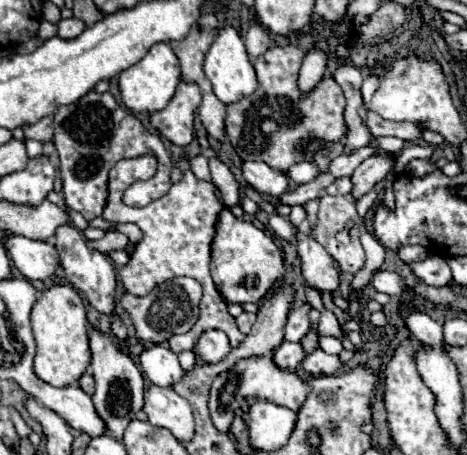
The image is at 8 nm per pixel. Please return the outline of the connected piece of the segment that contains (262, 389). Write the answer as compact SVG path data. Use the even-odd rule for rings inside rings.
M272 354L268 356L252 356L252 358L244 358L238 360L236 366L228 372L222 372L220 376L216 376L216 380L212 382L212 390L210 390L210 416L214 426L220 432L228 432L230 424L234 420L234 410L240 408L242 400L248 396L256 396L258 399L272 400L280 406L286 406L290 410L298 410L302 406L302 402L306 400L310 388L308 384L304 384L304 380L288 370L282 370L274 364Z

